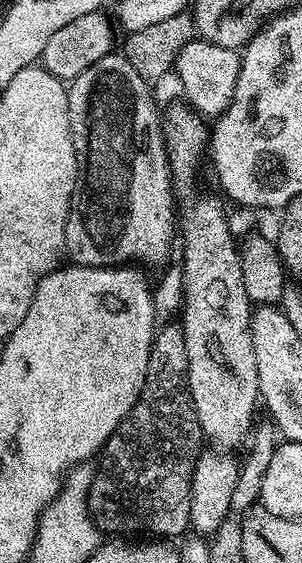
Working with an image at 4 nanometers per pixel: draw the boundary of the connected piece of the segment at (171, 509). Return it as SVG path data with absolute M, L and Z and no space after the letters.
M179 323L168 324L164 329L162 328L152 337L152 349L150 350L150 358L146 366L146 382L142 386L142 394L135 406L130 410L127 418L120 421L120 425L114 430L114 434L110 434L110 438L105 442L98 456L100 465L95 465L94 468L92 485L88 491L88 512L91 514L97 528L104 534L136 534L132 532L145 532L145 537L148 538L172 538L168 536L178 536L177 538L180 538L189 531L192 522L190 518L192 475L196 469L196 459L199 458L202 451L200 443L205 443L206 437L203 430L200 429L198 414L194 410L194 402L192 401L190 386L188 385L188 359L186 358L186 346L184 345L184 329Z

